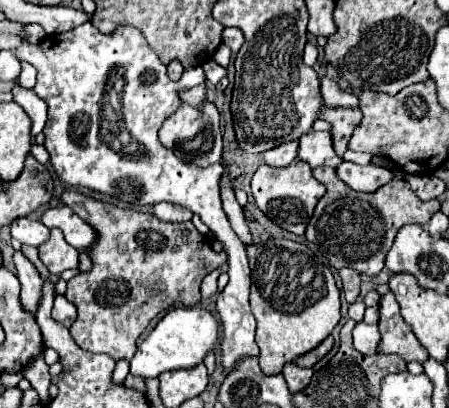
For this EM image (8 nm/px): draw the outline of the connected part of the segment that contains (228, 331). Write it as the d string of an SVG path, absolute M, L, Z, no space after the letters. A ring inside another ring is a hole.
M91 22L77 26L75 30L57 34L53 38L45 38L39 44L21 44L17 50L17 58L33 64L37 68L37 84L35 92L49 104L49 116L45 124L45 148L51 156L51 164L55 174L63 184L73 188L87 188L111 198L117 198L131 206L151 206L155 202L173 202L185 206L193 214L199 214L201 220L215 232L217 240L225 244L225 252L229 254L229 284L217 296L217 316L223 328L219 348L223 352L221 364L225 372L229 372L237 358L241 356L259 356L259 346L255 344L255 318L249 308L249 284L251 284L251 270L245 254L243 242L233 234L229 220L221 208L219 196L219 180L223 174L223 166L213 164L205 170L197 166L189 166L175 158L171 150L167 150L159 142L159 128L161 124L183 106L181 92L193 88L205 81L205 74L201 66L185 69L179 82L169 80L167 66L157 58L153 48L147 44L143 34L133 28L119 24L111 34L103 34ZM99 108L101 108L101 140L99 140Z

